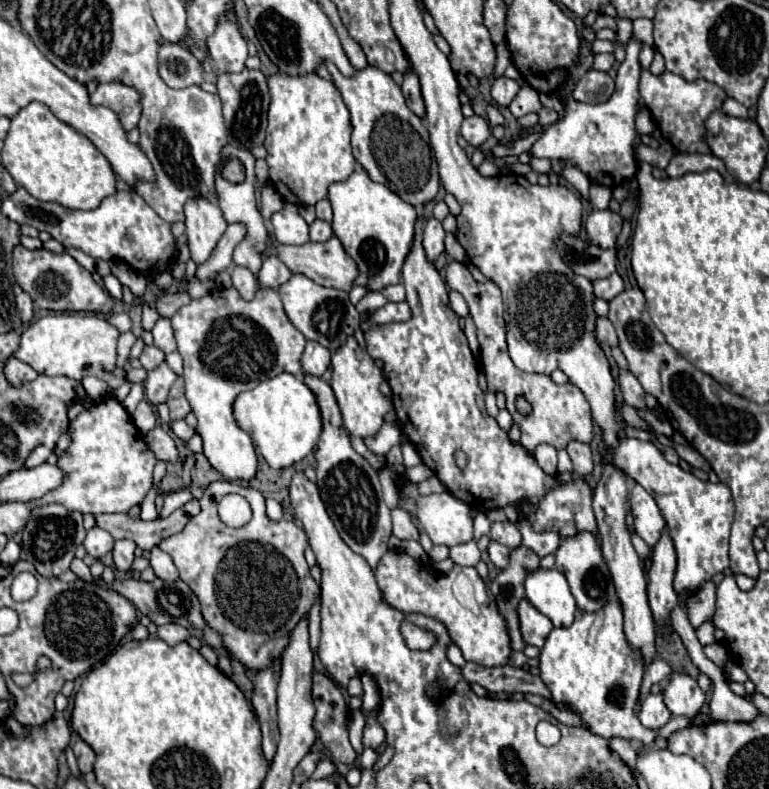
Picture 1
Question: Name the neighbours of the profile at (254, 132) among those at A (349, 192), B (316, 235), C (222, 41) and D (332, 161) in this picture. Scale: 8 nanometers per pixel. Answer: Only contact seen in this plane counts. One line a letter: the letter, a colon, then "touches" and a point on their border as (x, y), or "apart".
A: apart
B: apart
C: touches (230, 72)
D: touches (268, 110)

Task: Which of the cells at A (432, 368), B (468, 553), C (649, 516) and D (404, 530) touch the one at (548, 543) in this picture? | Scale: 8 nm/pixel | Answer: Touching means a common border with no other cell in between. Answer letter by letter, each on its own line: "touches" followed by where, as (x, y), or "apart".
A: touches (542, 531)
B: apart
C: apart
D: apart

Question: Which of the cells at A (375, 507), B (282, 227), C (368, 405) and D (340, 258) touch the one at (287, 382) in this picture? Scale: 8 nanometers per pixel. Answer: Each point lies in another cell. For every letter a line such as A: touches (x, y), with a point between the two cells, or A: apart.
A: touches (317, 407)
B: apart
C: apart
D: apart

